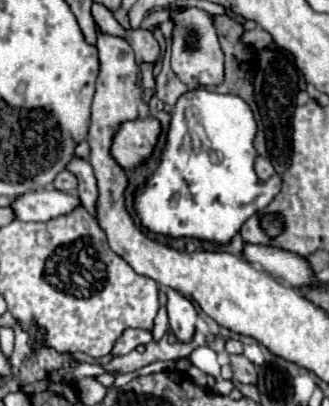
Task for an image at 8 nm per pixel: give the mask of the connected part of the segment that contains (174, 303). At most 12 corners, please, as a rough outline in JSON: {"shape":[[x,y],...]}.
{"shape":[[166,287],[170,329],[178,341],[194,335],[196,309],[176,289]]}

